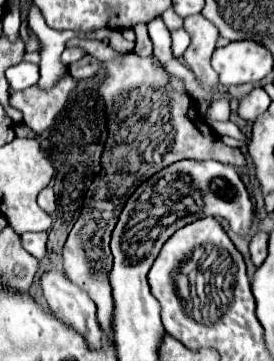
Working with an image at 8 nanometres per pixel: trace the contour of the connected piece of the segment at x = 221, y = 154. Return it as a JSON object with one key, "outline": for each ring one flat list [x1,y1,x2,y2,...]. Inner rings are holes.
{"outline":[[123,53,119,59,105,61,103,69,107,77,99,87,99,97,107,111,107,139,101,153,101,171,93,177,83,199,81,215,65,243,63,273,95,301,99,325,113,341,113,329,109,329,109,321,113,321,109,285,113,255,109,251,109,239,125,201,143,181,181,159,213,159,233,167,247,165,247,161,241,149,227,147,211,131,197,111,197,103,187,93,175,91,169,83,169,75,157,67,151,57]]}

